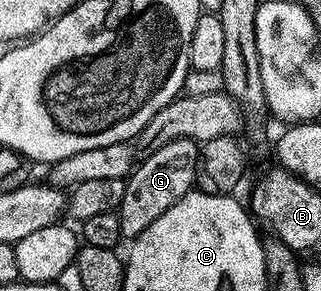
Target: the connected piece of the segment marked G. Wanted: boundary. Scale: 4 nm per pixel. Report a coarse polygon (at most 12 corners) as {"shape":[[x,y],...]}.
{"shape":[[167,141],[134,166],[117,210],[145,232],[192,192],[200,146]]}

